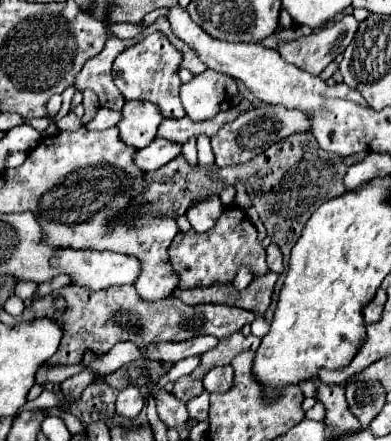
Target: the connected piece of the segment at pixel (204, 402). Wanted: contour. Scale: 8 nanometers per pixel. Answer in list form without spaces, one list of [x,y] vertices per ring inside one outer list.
[[[204,390],[200,396],[196,396],[196,400],[190,400],[188,404],[186,404],[186,408],[188,408],[188,412],[190,412],[190,416],[208,416],[208,392]]]

